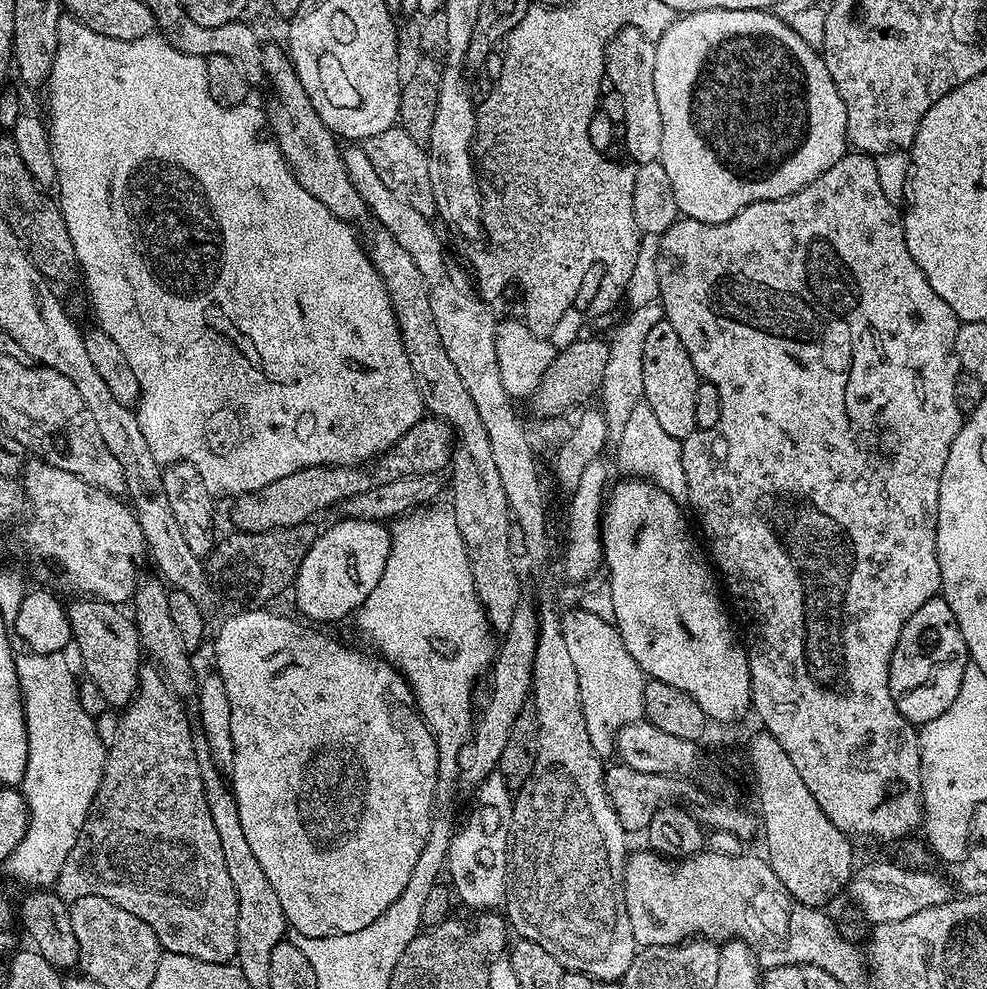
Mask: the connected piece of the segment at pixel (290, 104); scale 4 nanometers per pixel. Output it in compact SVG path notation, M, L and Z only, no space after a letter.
M268 43L263 45L263 49L266 84L278 96L276 105L267 109L268 122L298 182L334 215L347 220L349 224L356 226L356 218L370 218L368 204L360 197L344 165L341 145L336 145L338 137L324 125L322 118L318 118L287 51L281 45L279 48L276 44Z

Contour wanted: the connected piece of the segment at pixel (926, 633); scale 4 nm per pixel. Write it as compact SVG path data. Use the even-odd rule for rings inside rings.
M937 594L930 598L930 602L920 602L918 610L902 626L902 634L898 634L898 644L891 655L890 692L902 716L912 724L923 726L939 714L946 714L954 698L958 698L958 686L968 663L968 647L962 638L962 630L958 630L958 618L954 618L954 610L950 610L943 595Z

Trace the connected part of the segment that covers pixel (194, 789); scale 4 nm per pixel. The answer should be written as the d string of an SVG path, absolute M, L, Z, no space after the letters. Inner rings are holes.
M141 667L136 697L120 716L119 739L107 749L104 777L78 842L74 842L74 850L70 850L66 862L62 862L54 891L69 902L97 896L122 904L154 930L164 952L227 964L236 960L238 894L234 882L230 882L230 870L226 870L218 826L214 826L214 818L210 818L208 795L196 757L196 740L192 736L194 724L188 721L184 704L185 701L169 688L159 668Z

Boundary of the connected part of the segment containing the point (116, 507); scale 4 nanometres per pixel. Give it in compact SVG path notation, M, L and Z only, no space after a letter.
M39 458L27 461L22 483L30 505L28 525L31 528L66 528L64 538L68 538L68 558L78 558L78 586L75 591L88 598L104 600L108 604L127 605L141 579L140 559L146 556L142 526L136 520L135 511L121 497L111 496L109 492L103 492L98 486L78 478L78 474L58 470Z

